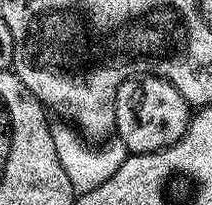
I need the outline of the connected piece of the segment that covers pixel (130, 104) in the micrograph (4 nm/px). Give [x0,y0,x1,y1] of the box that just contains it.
[114,72,193,154]

